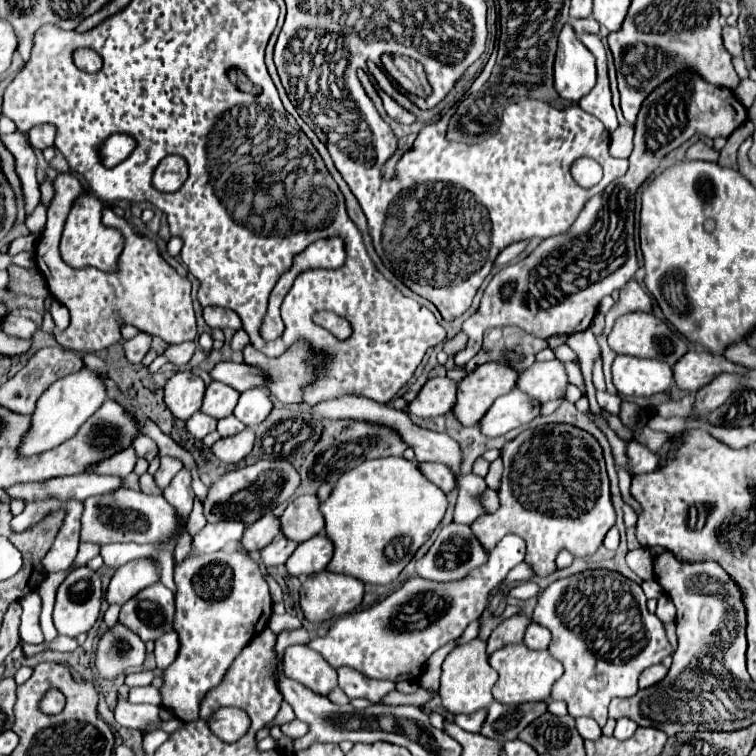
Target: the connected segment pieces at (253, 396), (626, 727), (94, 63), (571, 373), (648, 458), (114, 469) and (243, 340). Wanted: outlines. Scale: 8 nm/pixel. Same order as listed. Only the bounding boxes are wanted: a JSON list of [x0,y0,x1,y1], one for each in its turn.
[[234,389,272,427],[614,717,638,739],[76,49,102,71],[563,362,586,395],[627,439,658,475],[88,449,136,477],[230,329,250,351]]

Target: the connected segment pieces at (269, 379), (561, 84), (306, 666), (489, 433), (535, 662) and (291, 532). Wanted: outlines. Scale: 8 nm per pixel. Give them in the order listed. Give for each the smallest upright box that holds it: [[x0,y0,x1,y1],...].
[[244,343,308,403],[554,23,596,101],[284,645,338,695],[478,389,540,437],[490,643,564,705],[280,495,324,543]]

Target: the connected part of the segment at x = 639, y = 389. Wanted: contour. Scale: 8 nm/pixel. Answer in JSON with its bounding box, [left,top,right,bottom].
[612,355,672,397]

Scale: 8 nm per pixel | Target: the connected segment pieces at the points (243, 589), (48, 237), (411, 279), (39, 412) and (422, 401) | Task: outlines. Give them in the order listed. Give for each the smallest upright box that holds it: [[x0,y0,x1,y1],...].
[[160,551,272,721],[36,173,196,353],[324,100,628,321],[18,369,106,457],[404,377,456,417]]

